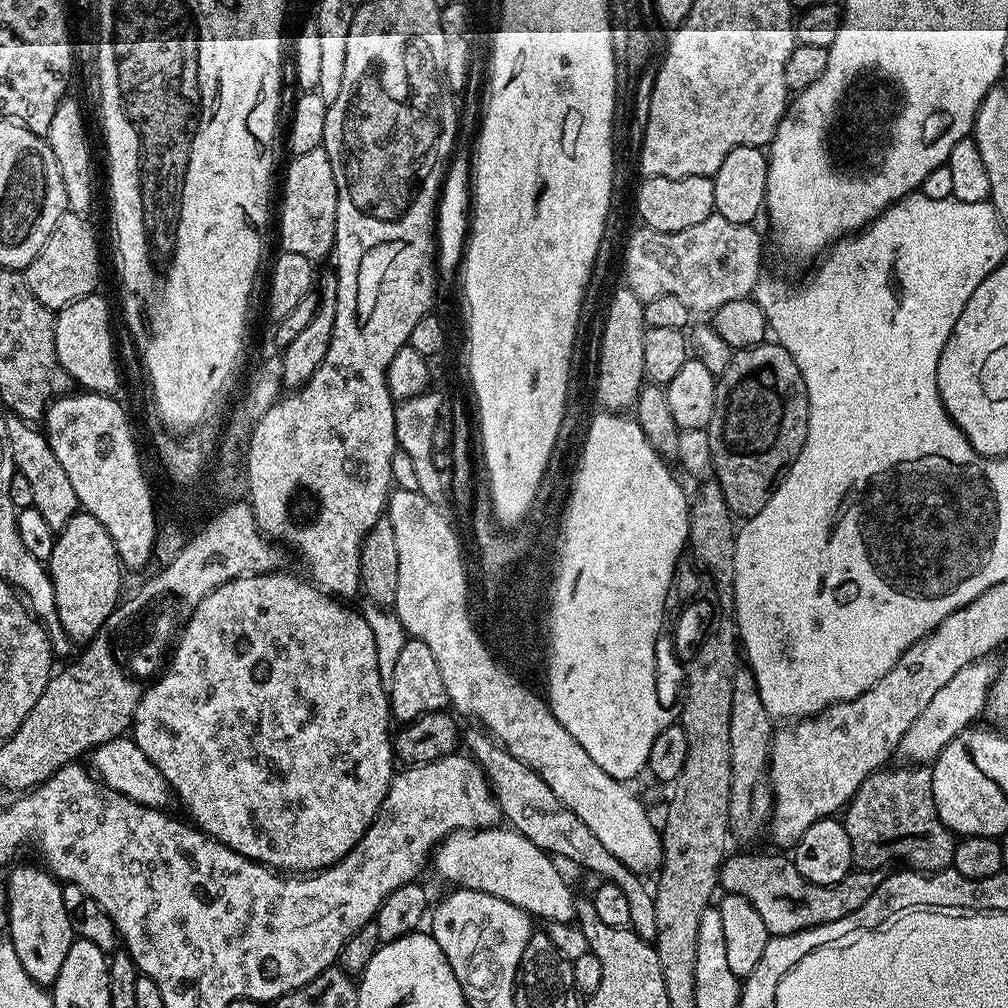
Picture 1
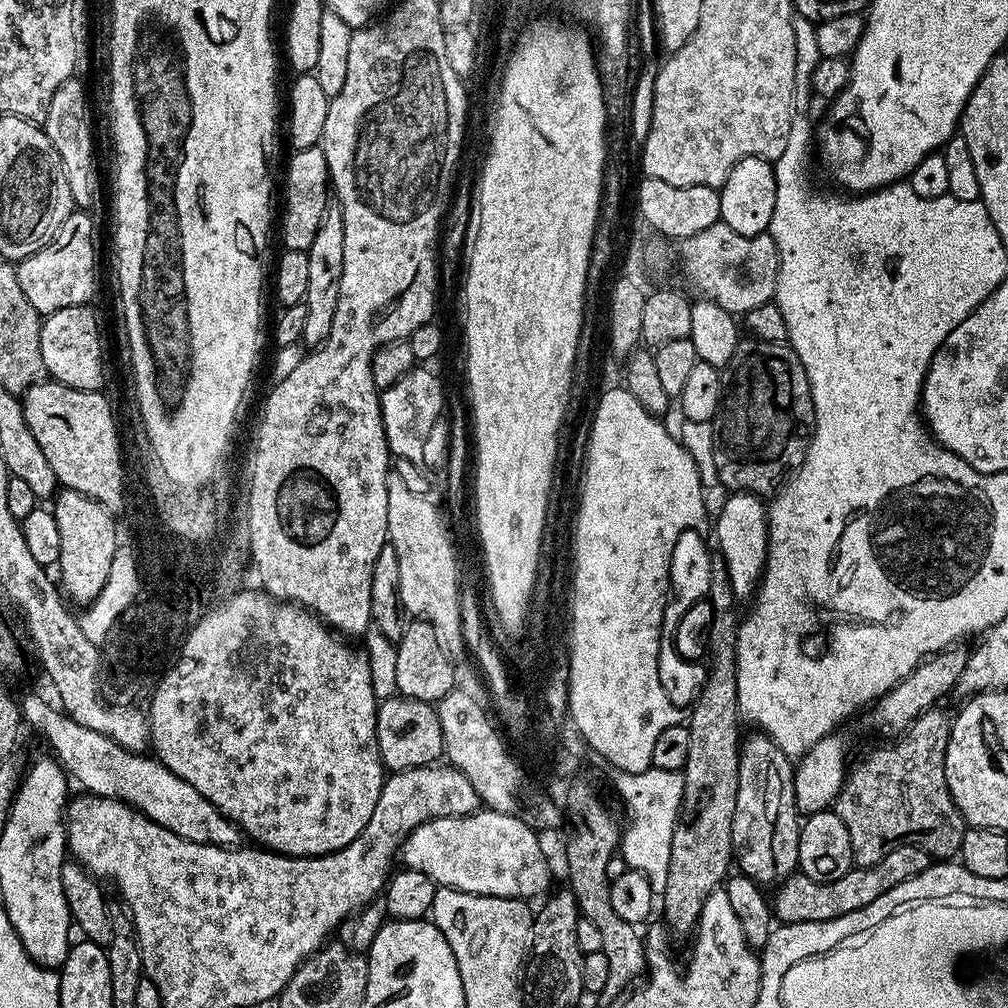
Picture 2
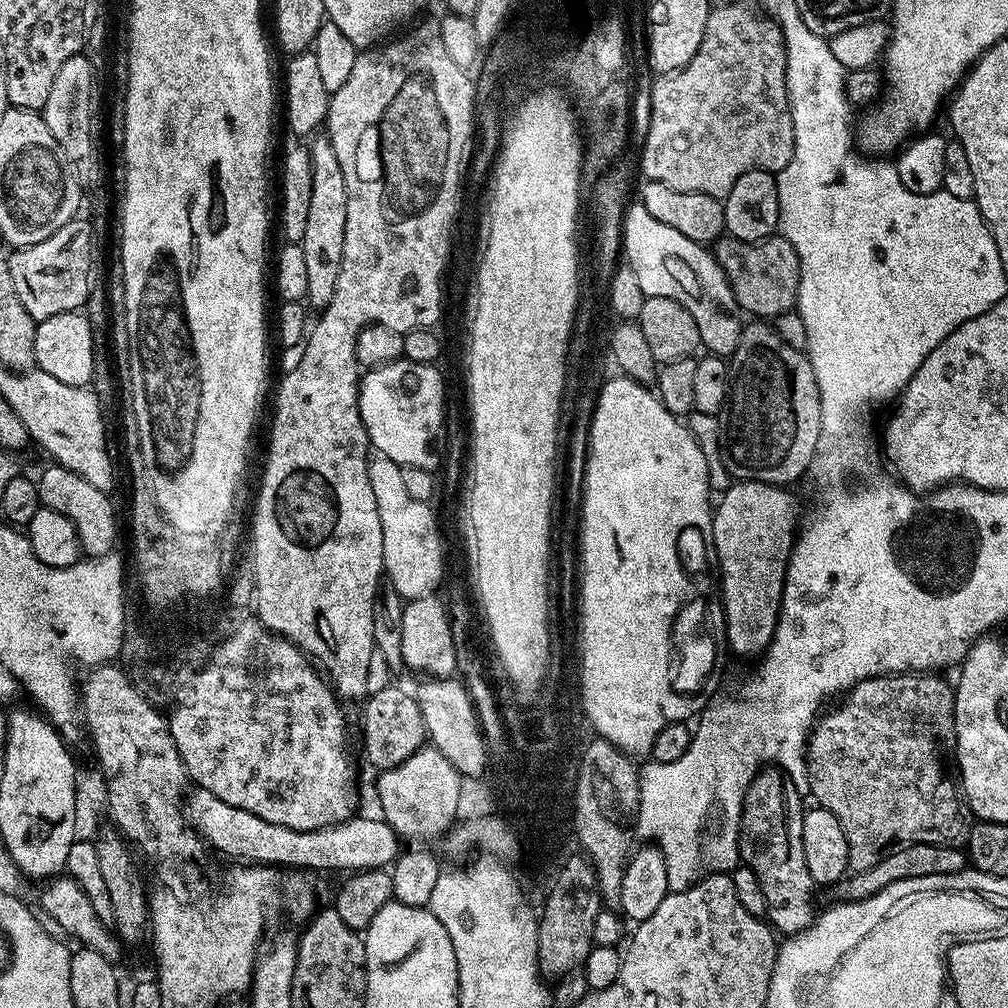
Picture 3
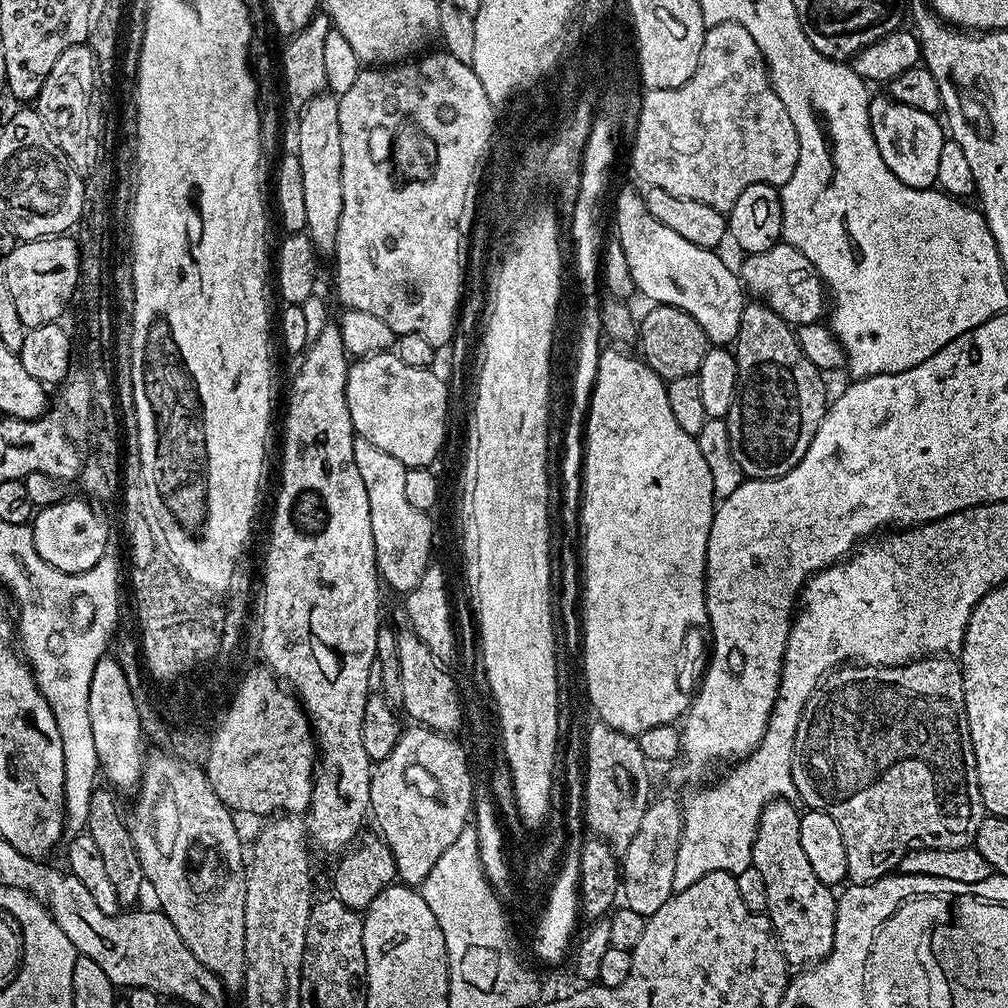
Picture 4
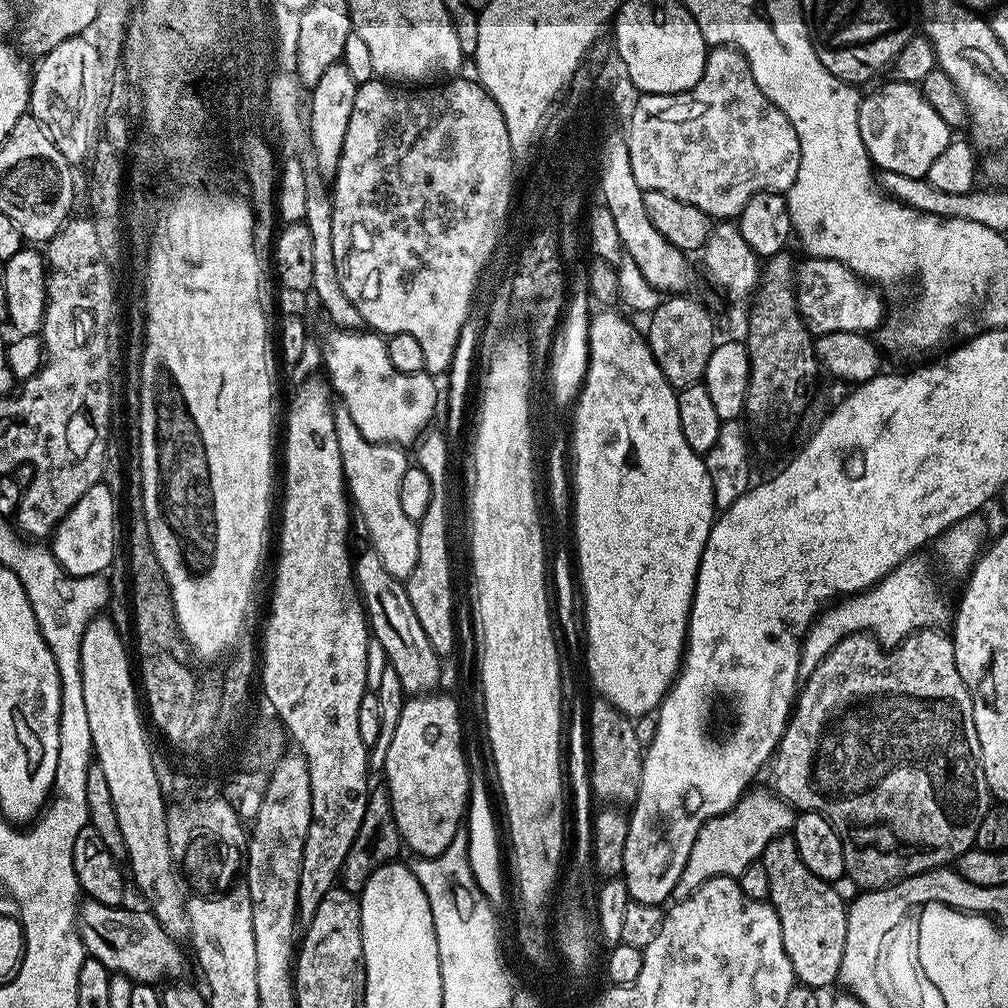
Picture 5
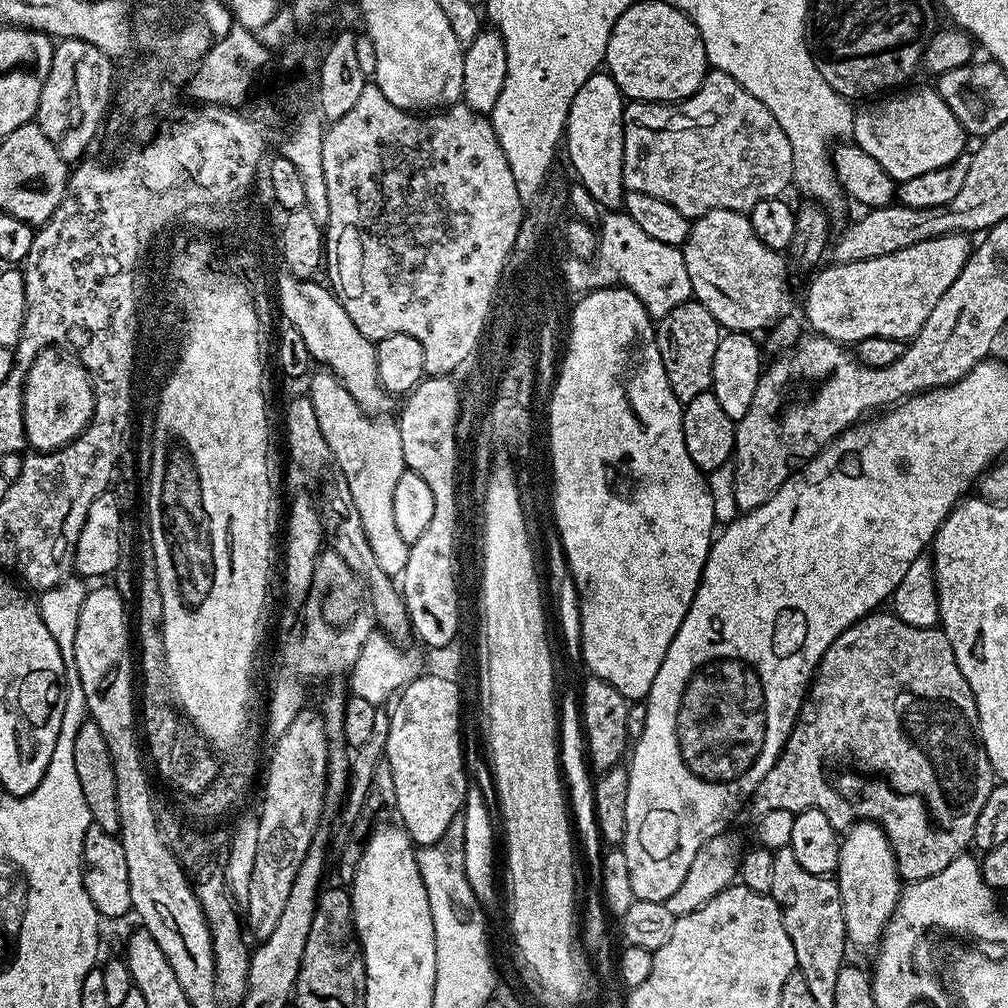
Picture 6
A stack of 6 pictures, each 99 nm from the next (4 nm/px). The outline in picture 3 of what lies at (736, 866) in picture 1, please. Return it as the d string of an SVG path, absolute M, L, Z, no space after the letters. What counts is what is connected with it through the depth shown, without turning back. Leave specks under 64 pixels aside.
M906 844L889 851L878 866L870 866L870 870L852 872L845 875L834 886L835 899L840 902L858 902L862 898L870 898L870 894L878 894L878 890L886 890L886 886L894 886L894 882L902 882L910 878L930 878L942 874L958 874L969 867L968 853L963 847L950 844Z

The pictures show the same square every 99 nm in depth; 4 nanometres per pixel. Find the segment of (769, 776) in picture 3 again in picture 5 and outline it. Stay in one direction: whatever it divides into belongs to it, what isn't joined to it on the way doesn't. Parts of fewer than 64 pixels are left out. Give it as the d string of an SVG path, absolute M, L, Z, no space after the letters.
M790 834L775 836L766 846L762 863L766 866L766 874L770 877L768 900L772 909L778 914L778 922L782 926L782 946L786 946L786 954L792 963L797 981L803 987L825 990L832 983L840 980L840 967L846 950L846 926L848 910L846 900L835 892L829 881L818 878L818 874L810 874L810 866L802 862L798 854L796 839Z

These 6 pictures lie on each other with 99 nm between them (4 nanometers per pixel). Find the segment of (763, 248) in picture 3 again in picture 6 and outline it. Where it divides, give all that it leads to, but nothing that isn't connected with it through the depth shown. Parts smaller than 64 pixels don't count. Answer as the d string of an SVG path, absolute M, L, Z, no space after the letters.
M949 234L940 236L937 240L918 242L889 256L851 260L848 264L832 262L829 263L829 268L821 267L815 273L817 276L809 282L808 293L804 296L802 312L806 317L807 327L815 335L836 340L845 346L856 346L861 340L875 336L911 341L922 330L926 318L930 318L930 310L938 306L938 298L942 298L946 290L950 290L954 278L958 278L958 274L964 269L964 263L970 255L968 240L969 237L964 234Z

